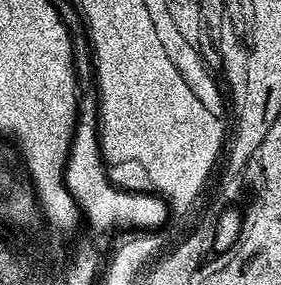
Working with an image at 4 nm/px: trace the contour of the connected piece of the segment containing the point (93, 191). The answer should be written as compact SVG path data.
M82 17L70 20L69 30L71 33L71 52L75 58L75 77L77 80L77 122L75 124L75 134L71 140L71 155L67 159L67 188L75 199L75 204L79 207L79 214L91 226L91 231L95 235L107 235L110 231L116 233L126 232L128 229L135 231L154 232L162 228L161 225L169 219L169 208L165 200L158 195L150 193L140 193L138 191L124 191L115 186L108 168L103 162L103 153L99 149L99 133L97 130L97 112L99 100L97 98L97 76L95 64L93 62L93 52L91 50L91 36L87 33L87 21Z

